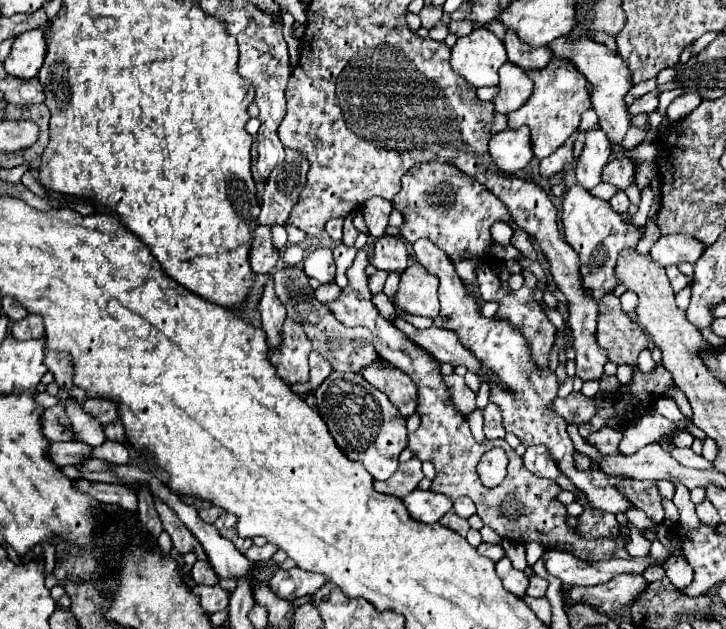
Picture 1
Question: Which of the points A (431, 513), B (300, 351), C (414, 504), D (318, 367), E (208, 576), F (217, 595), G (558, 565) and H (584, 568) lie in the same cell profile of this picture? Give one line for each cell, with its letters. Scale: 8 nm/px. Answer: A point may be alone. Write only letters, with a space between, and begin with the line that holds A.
A C
B
D
E
F
G H

